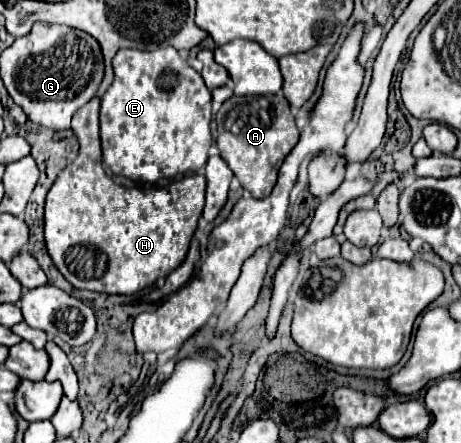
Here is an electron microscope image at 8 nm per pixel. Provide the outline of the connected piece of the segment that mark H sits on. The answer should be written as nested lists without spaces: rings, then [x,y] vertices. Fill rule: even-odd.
[[[94,97],[92,101],[88,101],[88,105],[80,107],[78,113],[72,117],[72,131],[78,137],[80,153],[64,171],[60,171],[52,189],[48,191],[46,211],[44,211],[46,249],[56,269],[64,275],[64,279],[72,287],[108,293],[108,295],[132,295],[150,287],[158,277],[170,275],[184,261],[190,247],[190,239],[202,215],[206,177],[200,173],[194,173],[166,187],[128,189],[128,187],[116,185],[104,173],[104,167],[102,167],[98,111],[100,111],[100,99]],[[96,255],[106,255],[104,267],[98,265]]]

